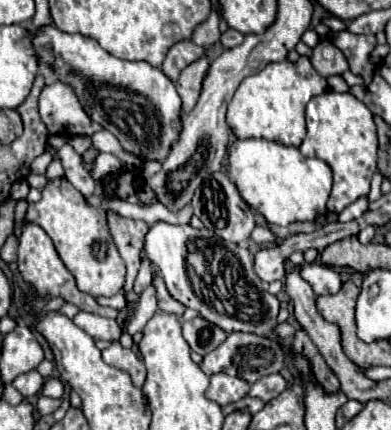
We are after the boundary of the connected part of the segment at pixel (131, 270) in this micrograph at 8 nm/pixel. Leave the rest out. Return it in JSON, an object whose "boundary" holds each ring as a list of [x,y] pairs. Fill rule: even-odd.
{"boundary":[[[107,212],[107,222],[109,222],[109,232],[113,236],[113,242],[121,254],[121,258],[127,264],[127,278],[125,278],[123,290],[131,292],[135,276],[139,272],[139,264],[141,264],[143,238],[145,238],[149,226],[145,222],[121,218],[115,212]]]}

